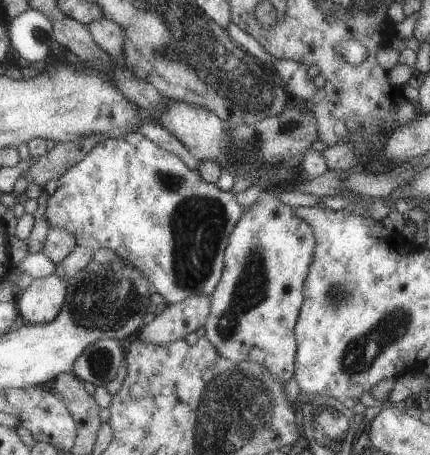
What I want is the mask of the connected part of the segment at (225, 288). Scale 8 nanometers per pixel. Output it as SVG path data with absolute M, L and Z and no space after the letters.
M272 191L260 192L255 202L242 213L230 233L221 280L209 294L210 314L203 324L204 337L222 357L234 363L260 362L282 385L294 376L296 342L292 330L301 312L302 286L313 260L314 246L314 231L310 225L293 214L291 207L281 203Z

